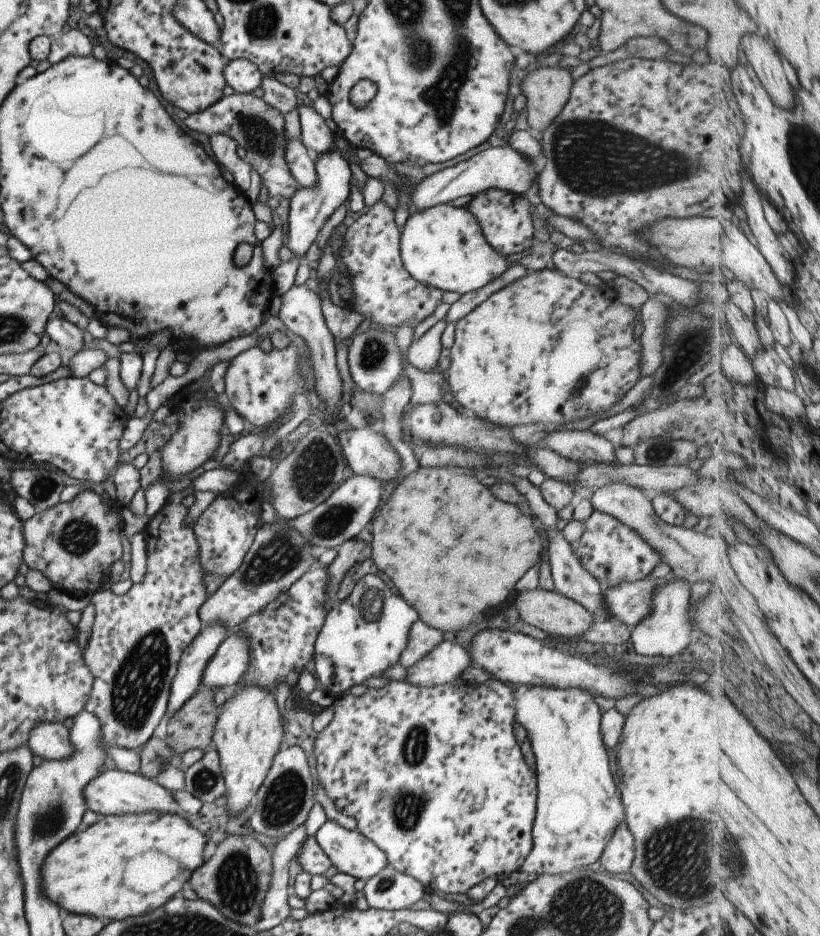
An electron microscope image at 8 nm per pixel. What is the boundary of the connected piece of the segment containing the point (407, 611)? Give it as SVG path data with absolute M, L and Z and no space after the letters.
M366 574L364 577L360 578L357 582L355 582L354 589L352 593L346 598L346 600L342 600L337 602L337 605L330 610L327 614L326 620L323 624L322 630L320 634L318 634L318 638L316 638L316 642L314 642L314 670L316 672L314 675L320 679L322 682L322 686L324 686L323 690L328 697L342 698L344 694L347 694L352 688L352 686L356 686L356 684L362 684L365 680L368 680L370 676L379 676L386 670L386 668L390 668L390 666L394 666L394 664L398 663L400 660L400 654L402 654L402 650L406 648L406 644L408 644L408 636L410 636L410 628L414 626L414 622L419 619L418 612L413 606L410 606L400 595L399 593L394 594L388 585L386 585L380 577L374 574Z

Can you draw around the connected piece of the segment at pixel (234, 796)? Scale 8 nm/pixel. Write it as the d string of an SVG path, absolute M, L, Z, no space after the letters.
M236 682L233 694L219 708L214 724L212 747L219 756L222 778L226 784L226 802L230 816L240 816L254 803L256 792L262 786L272 760L284 745L284 718L274 694L260 686L246 686Z

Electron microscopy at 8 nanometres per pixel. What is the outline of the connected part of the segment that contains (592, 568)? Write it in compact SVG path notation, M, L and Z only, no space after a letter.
M594 510L584 525L584 532L580 541L576 542L574 551L582 566L596 580L606 582L608 586L635 583L646 578L664 560L662 554L656 552L648 542L644 542L634 528L618 522L614 516Z

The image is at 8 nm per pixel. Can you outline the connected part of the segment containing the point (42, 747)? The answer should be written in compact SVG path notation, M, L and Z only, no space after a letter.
M38 722L38 724L30 730L27 745L37 760L66 760L66 758L74 756L74 744L70 742L70 732L65 723Z

